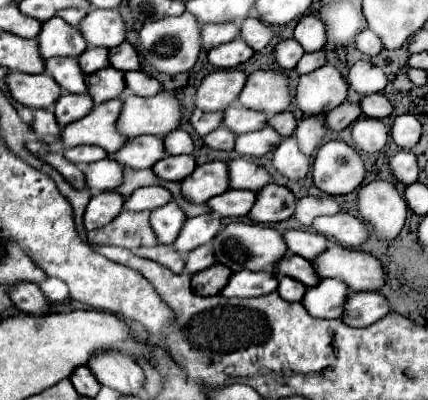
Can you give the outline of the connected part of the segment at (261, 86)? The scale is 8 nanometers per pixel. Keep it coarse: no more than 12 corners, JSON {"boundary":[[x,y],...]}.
{"boundary":[[255,70],[239,104],[267,114],[291,106],[279,70]]}

